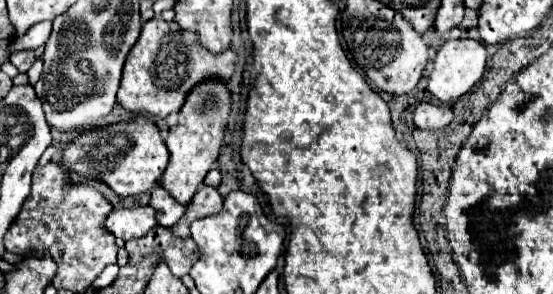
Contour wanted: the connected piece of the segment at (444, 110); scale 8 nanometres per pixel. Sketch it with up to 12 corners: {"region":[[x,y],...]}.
{"region":[[422,102],[414,110],[420,130],[442,130],[454,120],[446,104]]}

